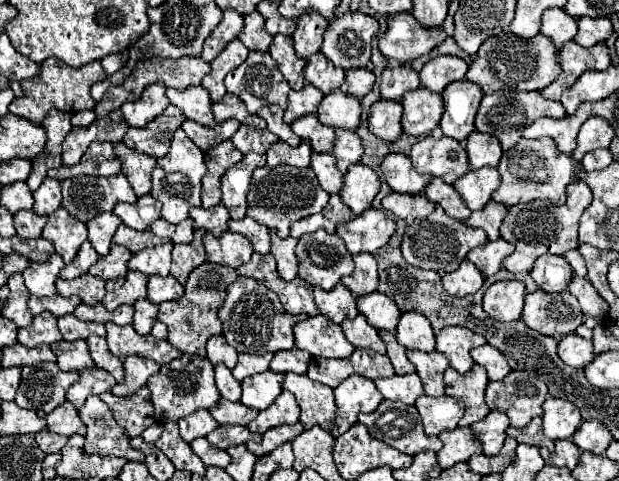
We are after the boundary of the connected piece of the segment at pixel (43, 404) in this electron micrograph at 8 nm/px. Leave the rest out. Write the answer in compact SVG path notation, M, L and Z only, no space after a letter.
M54 362L24 366L16 394L16 404L36 412L50 414L66 400L66 392L78 382L78 372L64 372Z

